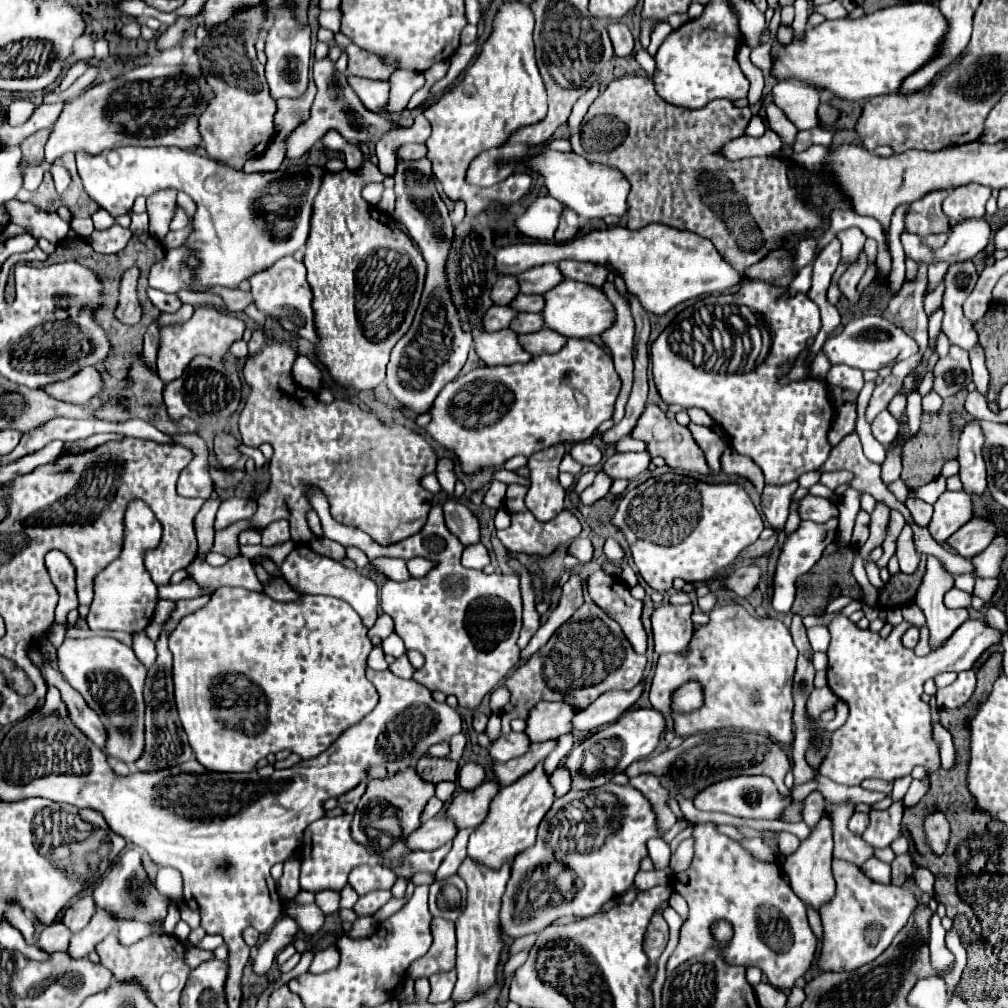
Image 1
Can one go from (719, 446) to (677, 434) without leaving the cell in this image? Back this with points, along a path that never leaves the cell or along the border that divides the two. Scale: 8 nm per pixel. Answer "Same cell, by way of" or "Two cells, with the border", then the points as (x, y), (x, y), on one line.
Two cells, with the border (687, 427), (691, 432), (692, 438), (697, 442), (697, 445), (699, 445), (701, 451), (703, 451), (707, 465), (710, 467), (711, 471)

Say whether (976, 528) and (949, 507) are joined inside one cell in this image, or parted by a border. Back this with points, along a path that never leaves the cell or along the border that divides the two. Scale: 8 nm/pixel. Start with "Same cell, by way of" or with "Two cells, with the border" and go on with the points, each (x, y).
Two cells, with the border (957, 555), (957, 551), (951, 549), (947, 545), (946, 540), (973, 518)

